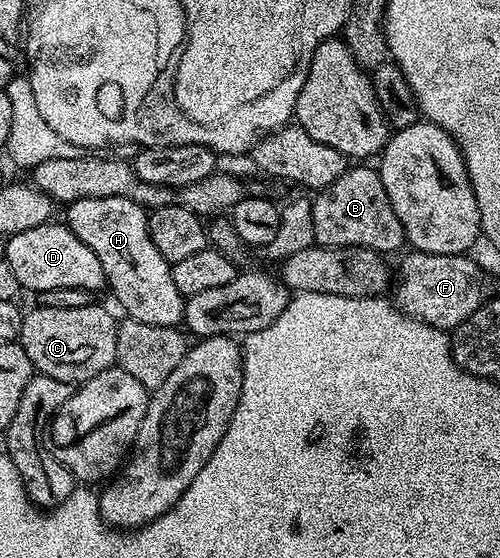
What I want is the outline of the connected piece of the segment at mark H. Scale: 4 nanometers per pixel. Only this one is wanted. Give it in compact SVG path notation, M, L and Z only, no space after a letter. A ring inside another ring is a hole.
M87 197L64 208L64 222L99 257L99 265L103 265L105 282L108 290L113 290L119 306L125 310L124 314L131 319L138 319L147 325L163 325L164 327L177 327L185 317L185 299L175 289L173 268L170 263L155 249L155 241L151 241L149 232L149 216L146 208L141 204L124 199L123 197Z

